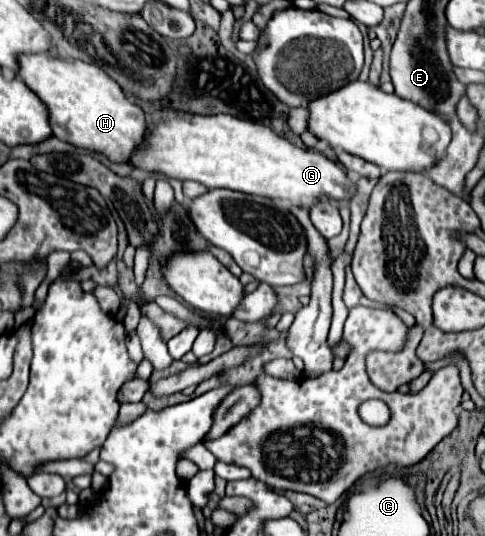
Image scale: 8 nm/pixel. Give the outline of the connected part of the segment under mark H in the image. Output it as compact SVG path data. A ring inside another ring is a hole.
M56 52L20 56L20 74L26 86L38 94L50 114L56 138L106 156L114 164L128 164L146 138L146 118L140 106L126 100L124 92L104 70L80 60L60 60Z

